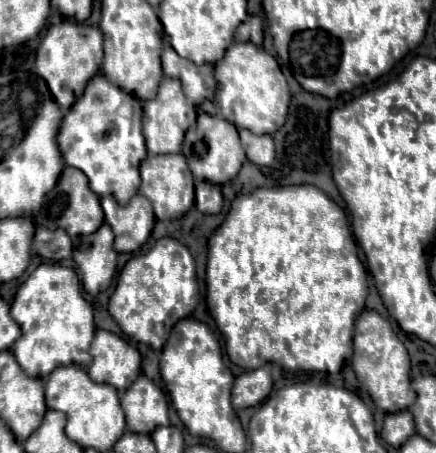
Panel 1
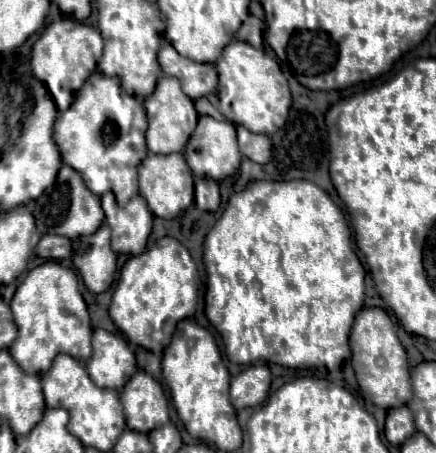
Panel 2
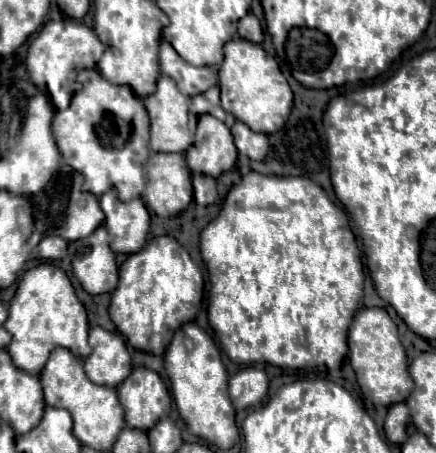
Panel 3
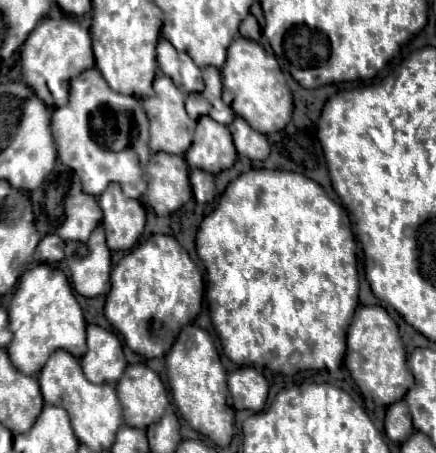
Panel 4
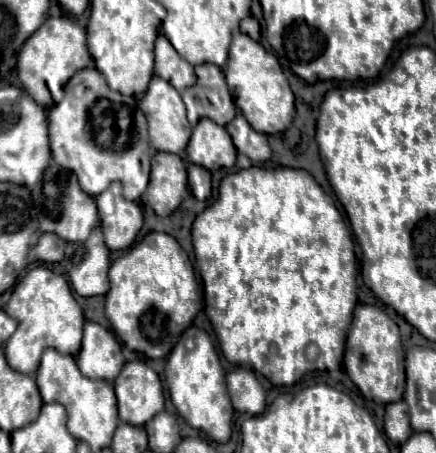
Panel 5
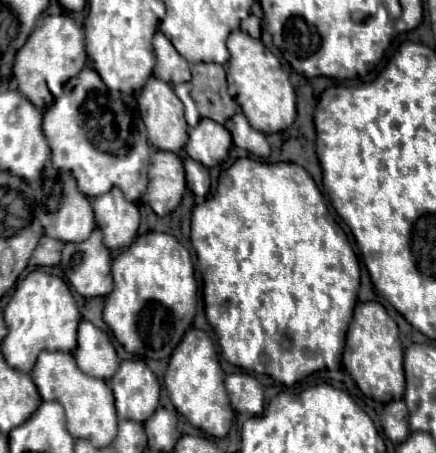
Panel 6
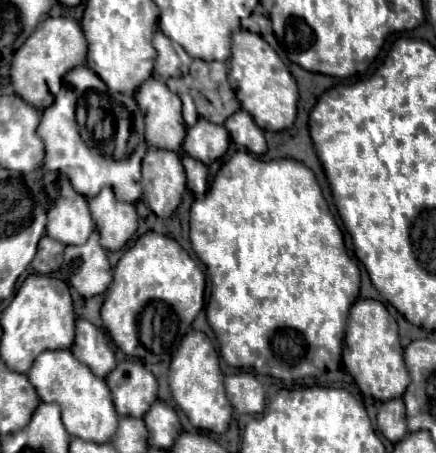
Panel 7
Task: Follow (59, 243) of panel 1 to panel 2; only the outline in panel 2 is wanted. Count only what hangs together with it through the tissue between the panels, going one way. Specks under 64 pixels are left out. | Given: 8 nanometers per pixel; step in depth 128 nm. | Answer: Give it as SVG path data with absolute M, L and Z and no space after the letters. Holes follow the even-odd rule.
M44 234L42 240L36 246L36 254L40 258L48 258L48 260L62 260L62 258L70 258L72 256L72 248L70 248L70 240L64 236L54 236L54 234Z

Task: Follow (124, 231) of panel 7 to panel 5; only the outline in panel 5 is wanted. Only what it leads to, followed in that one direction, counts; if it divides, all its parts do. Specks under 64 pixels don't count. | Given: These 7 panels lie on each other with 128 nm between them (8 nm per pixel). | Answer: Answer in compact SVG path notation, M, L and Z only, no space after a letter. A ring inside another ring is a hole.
M112 182L108 190L96 196L104 240L110 250L128 248L142 228L142 208L122 196L120 182Z

